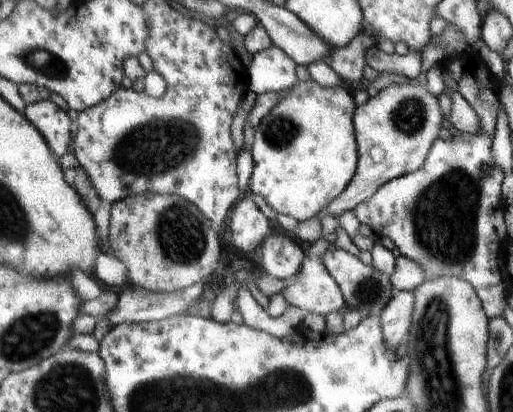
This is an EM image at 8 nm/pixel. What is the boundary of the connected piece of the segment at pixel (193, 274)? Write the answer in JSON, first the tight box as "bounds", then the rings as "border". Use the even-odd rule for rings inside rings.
{"bounds":[108,194,221,293],"border":[[[136,194],[112,204],[108,244],[114,258],[126,266],[130,285],[136,285],[152,293],[185,291],[194,285],[203,287],[220,262],[221,241],[216,228],[200,210],[188,200],[174,194]]]}

